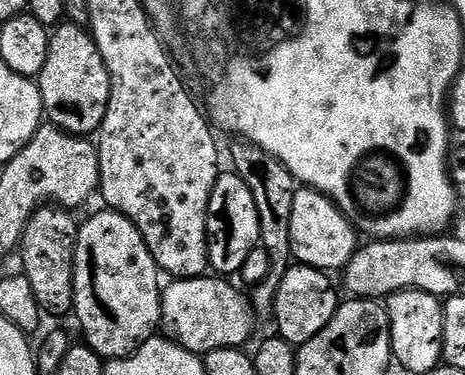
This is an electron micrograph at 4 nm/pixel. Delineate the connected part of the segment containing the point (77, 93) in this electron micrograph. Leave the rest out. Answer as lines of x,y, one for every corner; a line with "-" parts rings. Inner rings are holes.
62,21
53,28
48,61
36,82
42,94
44,115
55,127
83,137
101,132
110,104
110,74
93,35
85,27

